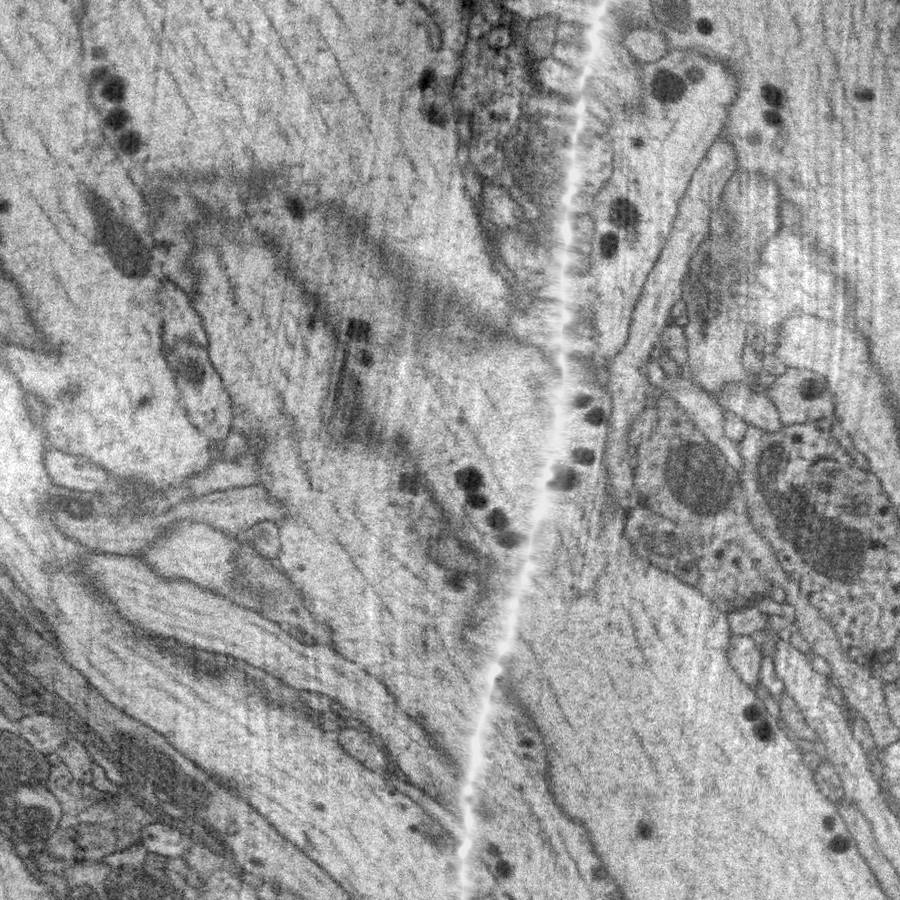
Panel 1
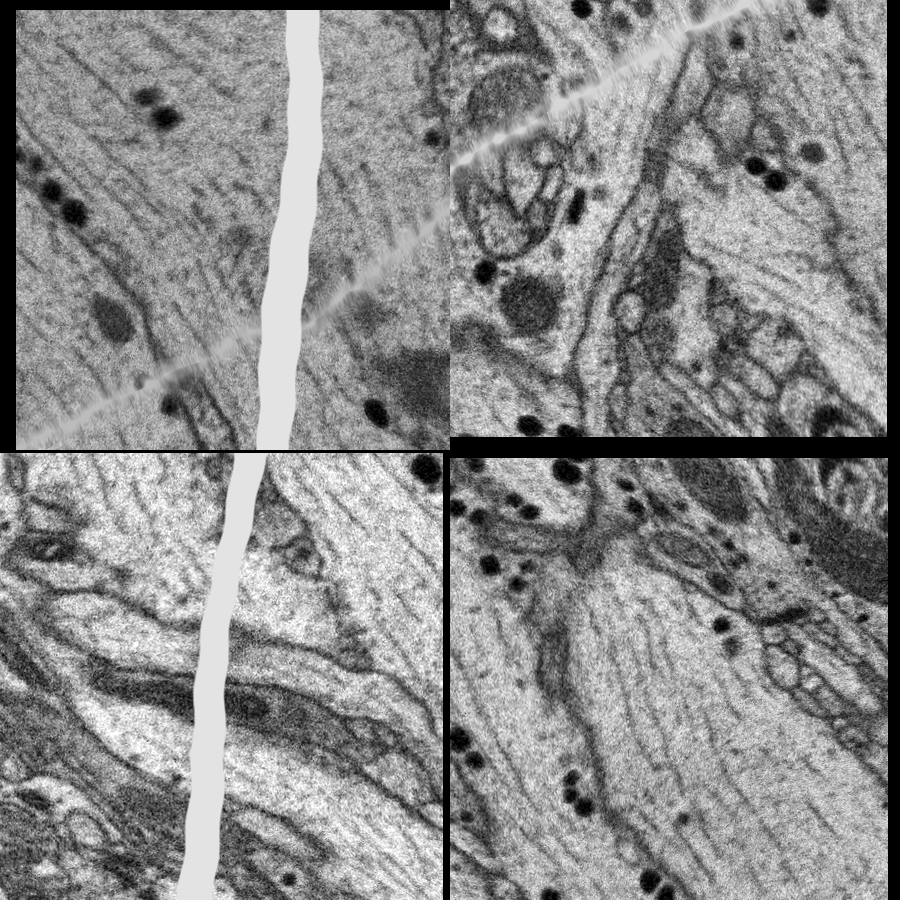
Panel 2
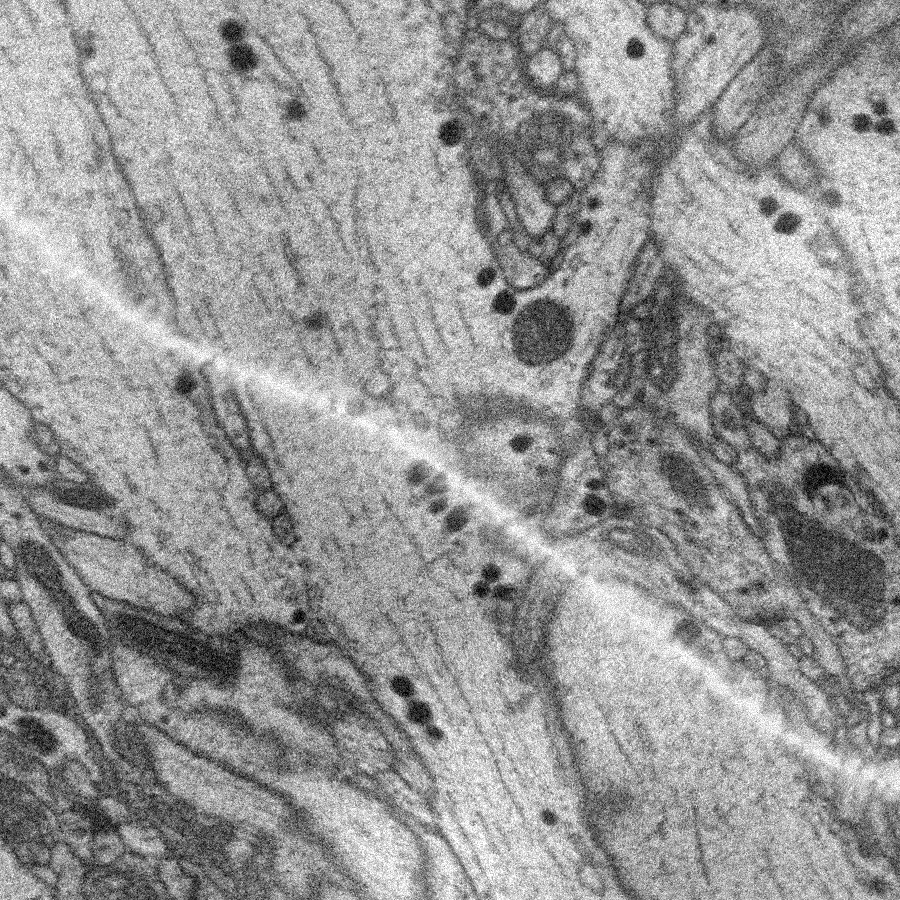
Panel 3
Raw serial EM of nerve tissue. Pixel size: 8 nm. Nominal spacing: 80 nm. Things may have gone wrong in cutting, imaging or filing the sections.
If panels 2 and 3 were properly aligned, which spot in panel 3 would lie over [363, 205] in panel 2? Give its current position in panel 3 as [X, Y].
[382, 195]

